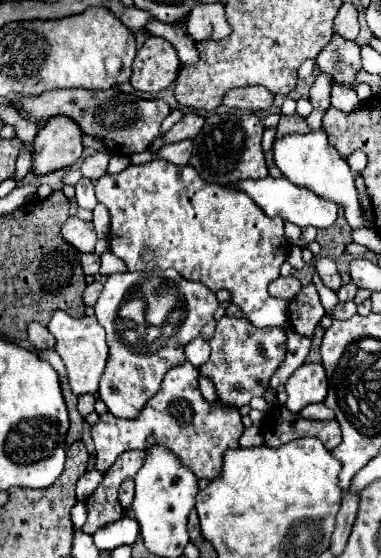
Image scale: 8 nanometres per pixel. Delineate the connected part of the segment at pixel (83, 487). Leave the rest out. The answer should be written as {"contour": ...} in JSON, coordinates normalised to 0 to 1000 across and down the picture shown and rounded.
{"contour":[[[241,842],[241,846],[226,846],[210,860],[205,860],[205,871],[199,871],[199,892],[210,900],[226,900],[226,892],[236,889],[236,882],[247,882],[257,875],[257,867],[268,864],[268,846],[257,842]]]}

